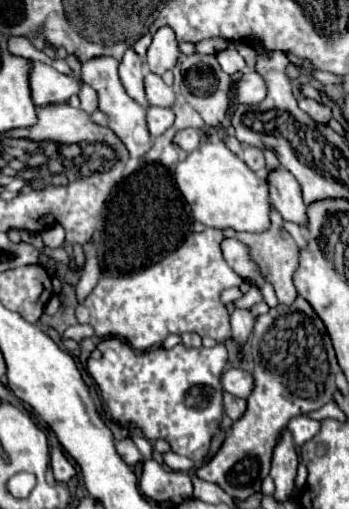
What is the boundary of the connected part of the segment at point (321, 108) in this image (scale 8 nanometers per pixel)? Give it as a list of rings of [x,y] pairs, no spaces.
[[[311,100],[311,112],[307,112],[317,124],[327,124],[331,120],[331,108],[323,102],[317,102],[317,100]]]

